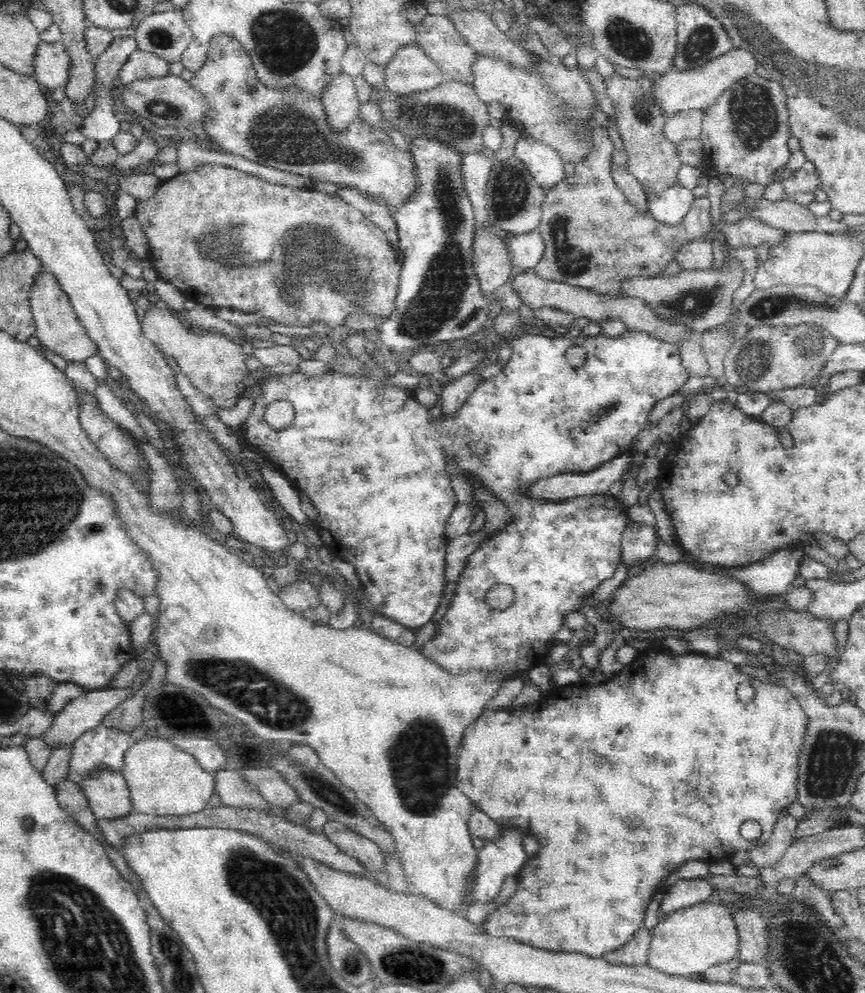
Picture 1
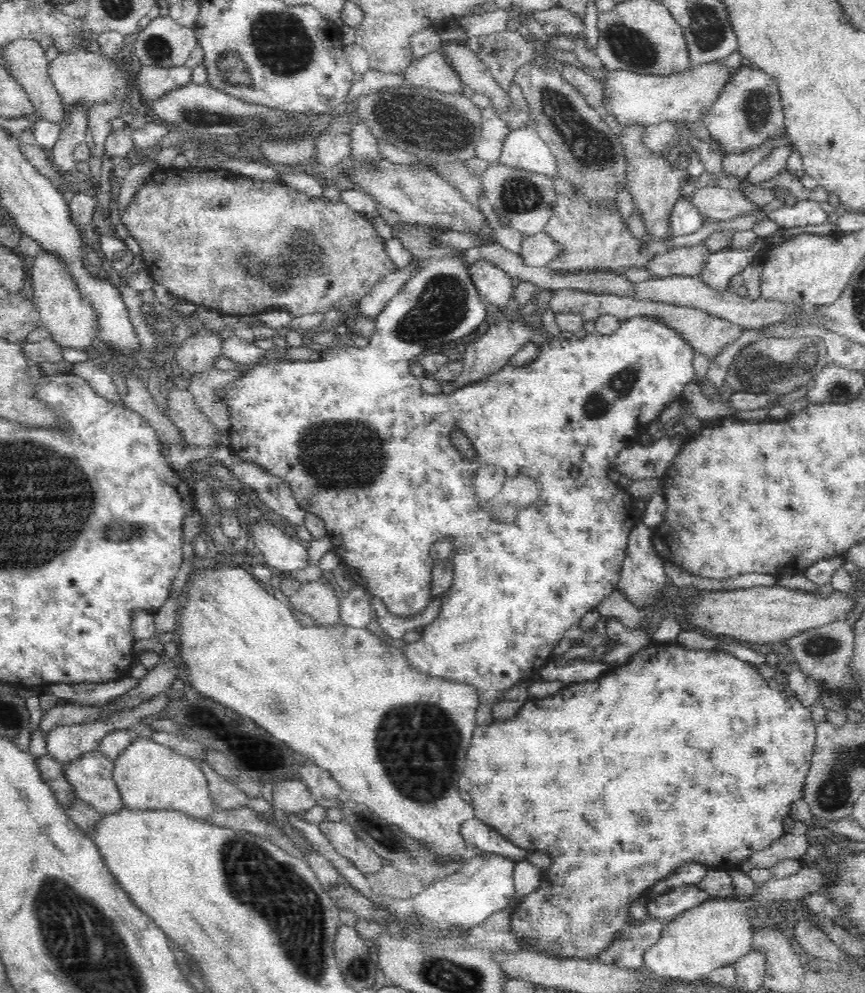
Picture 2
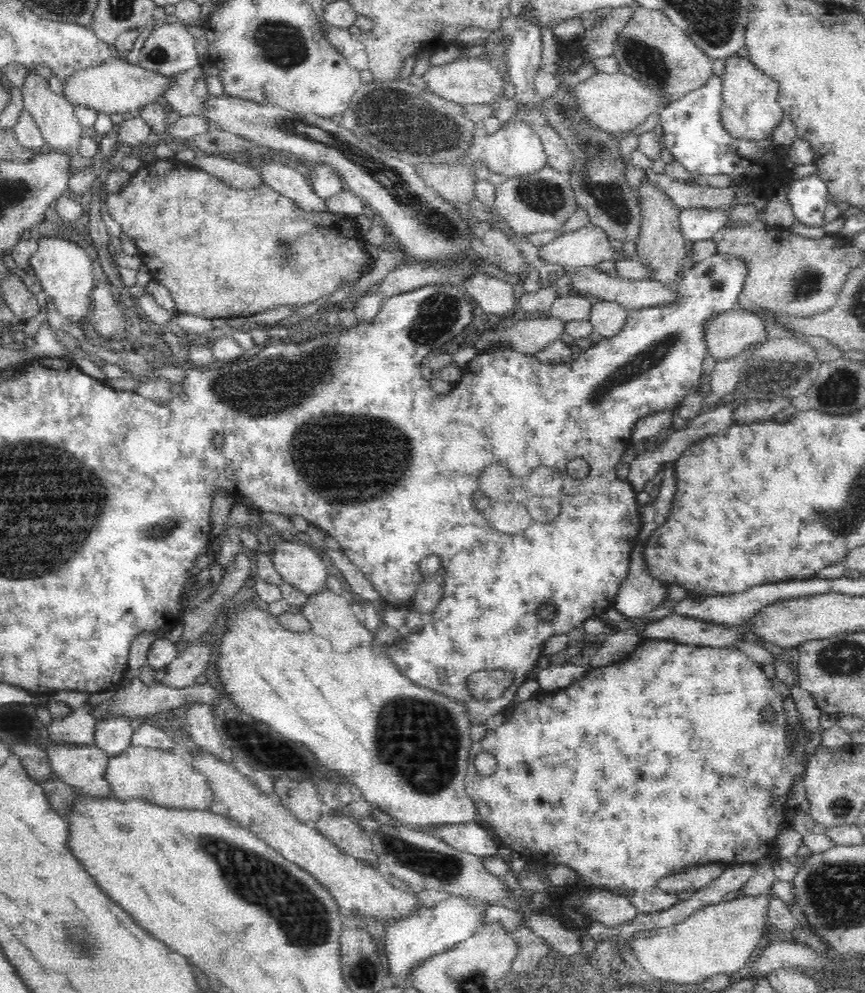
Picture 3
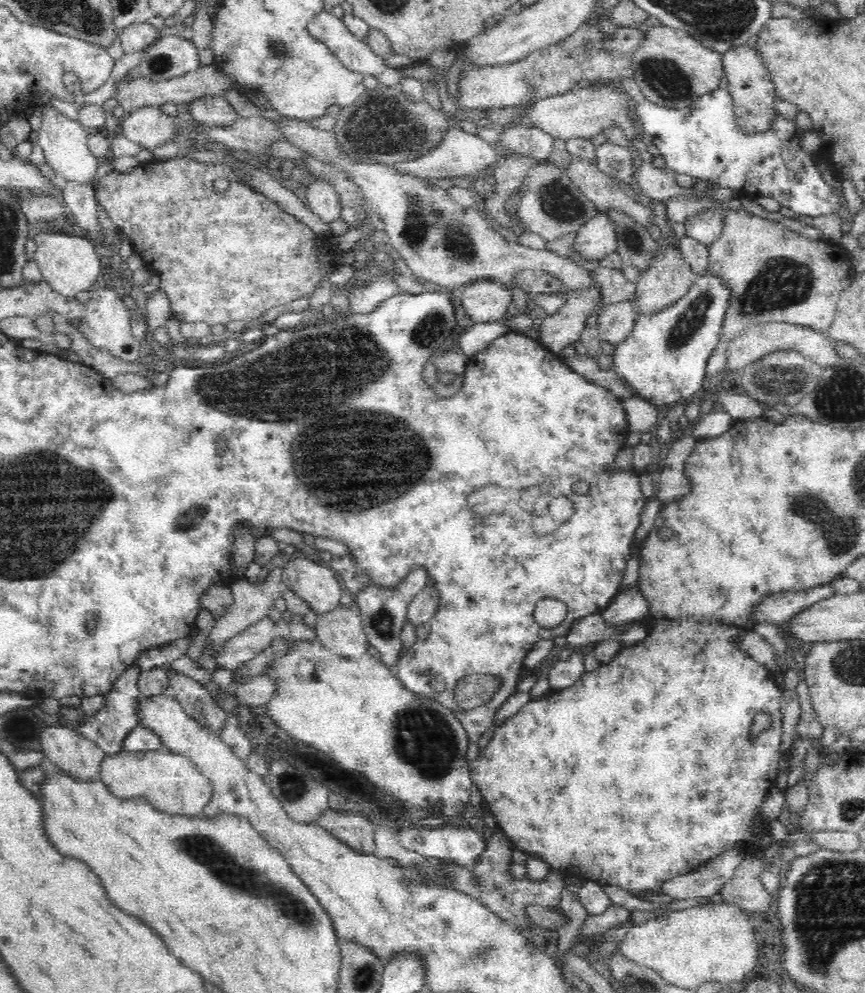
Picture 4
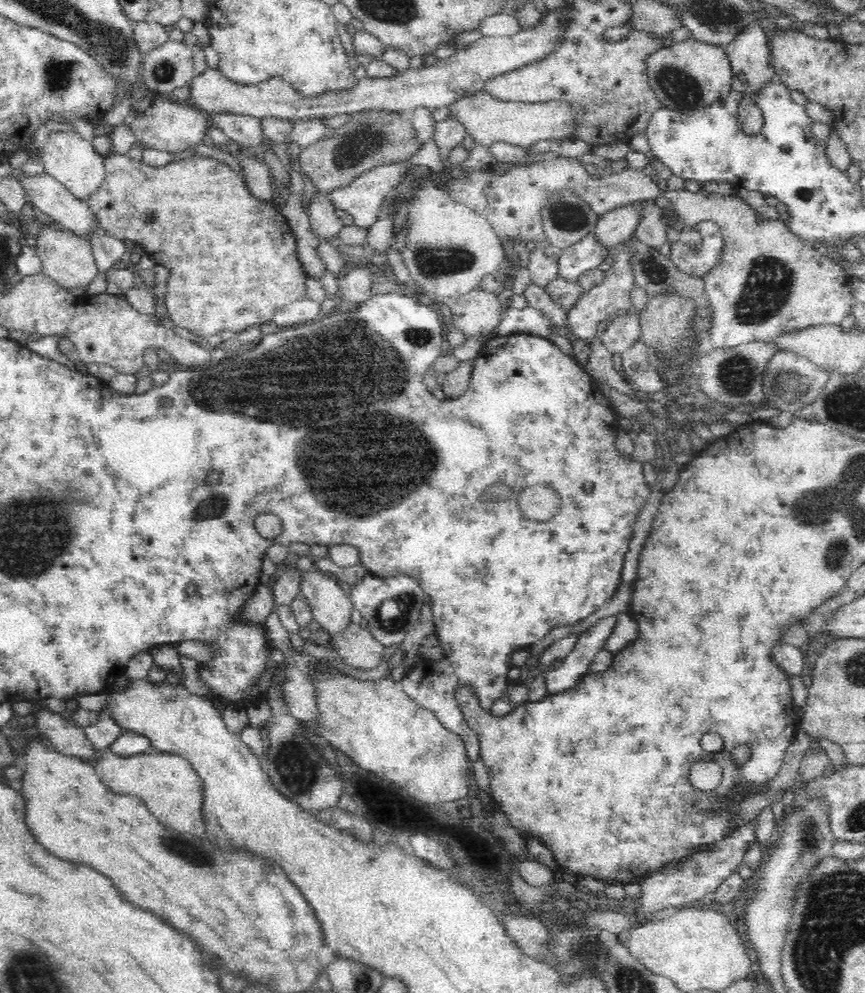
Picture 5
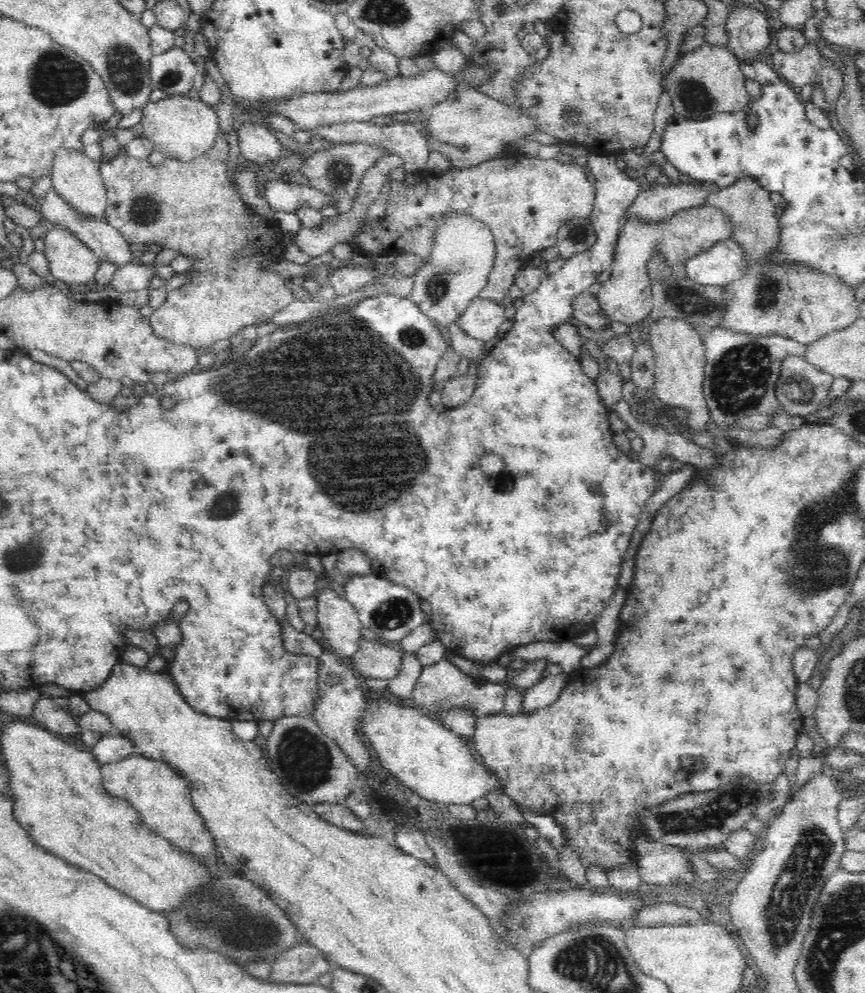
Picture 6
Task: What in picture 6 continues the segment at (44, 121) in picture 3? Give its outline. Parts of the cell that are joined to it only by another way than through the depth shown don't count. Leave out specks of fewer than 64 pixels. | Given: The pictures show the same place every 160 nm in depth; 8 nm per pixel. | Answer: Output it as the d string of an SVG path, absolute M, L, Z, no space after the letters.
M74 151L58 152L58 156L53 163L51 179L55 191L70 205L78 215L96 219L105 220L107 207L107 190L102 183L102 175L98 171L99 164L87 158L85 154L78 154Z

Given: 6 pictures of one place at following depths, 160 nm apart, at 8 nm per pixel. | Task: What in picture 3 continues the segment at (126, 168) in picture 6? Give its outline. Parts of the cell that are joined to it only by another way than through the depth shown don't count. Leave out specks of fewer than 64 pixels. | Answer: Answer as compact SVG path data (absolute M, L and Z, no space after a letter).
M175 159L153 160L152 162L142 163L119 192L107 192L107 208L111 218L123 228L123 234L135 240L138 255L143 264L149 269L152 278L162 283L170 292L172 299L176 303L176 314L180 315L202 317L208 320L214 318L227 319L236 316L249 317L260 314L260 312L266 312L266 310L276 308L279 305L314 303L318 300L321 301L324 297L329 298L332 296L342 282L354 282L354 280L358 280L370 272L362 248L367 239L362 238L362 235L354 229L354 225L350 225L346 215L342 213L334 214L330 211L306 212L300 207L296 207L294 202L288 199L287 196L282 196L277 190L268 185L257 189L238 190L232 184L227 185L217 176Z

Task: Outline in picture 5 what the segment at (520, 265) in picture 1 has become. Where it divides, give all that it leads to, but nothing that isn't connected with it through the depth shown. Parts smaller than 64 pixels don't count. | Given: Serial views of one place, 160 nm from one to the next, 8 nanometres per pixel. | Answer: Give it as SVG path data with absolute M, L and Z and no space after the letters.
M660 198L636 200L599 217L594 231L600 244L611 249L620 242L628 240L632 234L635 234L635 230L642 220L643 210L648 203L665 205Z

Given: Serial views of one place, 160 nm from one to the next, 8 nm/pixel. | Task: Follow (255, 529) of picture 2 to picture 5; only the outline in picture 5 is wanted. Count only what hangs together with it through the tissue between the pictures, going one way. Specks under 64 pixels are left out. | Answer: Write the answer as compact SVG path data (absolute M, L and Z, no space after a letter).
M313 569L303 574L301 593L310 603L313 619L331 638L342 636L348 630L353 604L337 579Z

